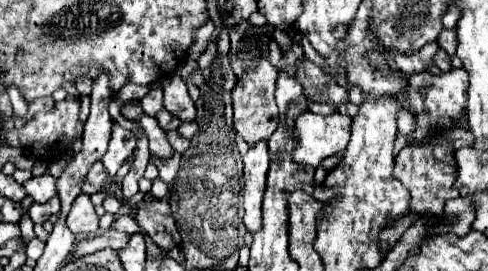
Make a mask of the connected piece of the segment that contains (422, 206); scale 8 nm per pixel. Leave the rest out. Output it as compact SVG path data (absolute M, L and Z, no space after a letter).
M444 125L438 129L432 129L428 137L422 143L408 143L396 157L396 177L402 181L404 187L408 187L412 199L410 199L410 211L412 213L430 213L440 215L444 211L444 201L458 195L458 191L452 187L456 181L456 159L454 151L470 145L472 133L468 133L460 125Z

